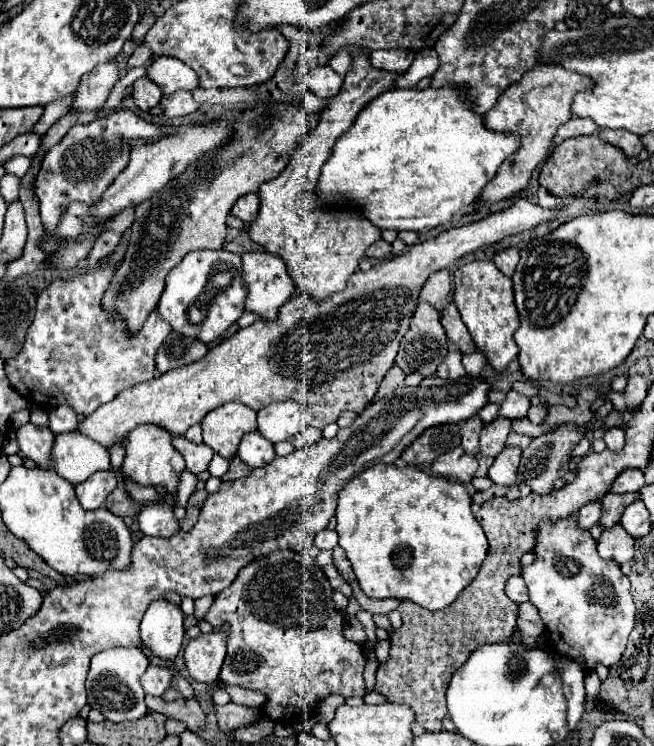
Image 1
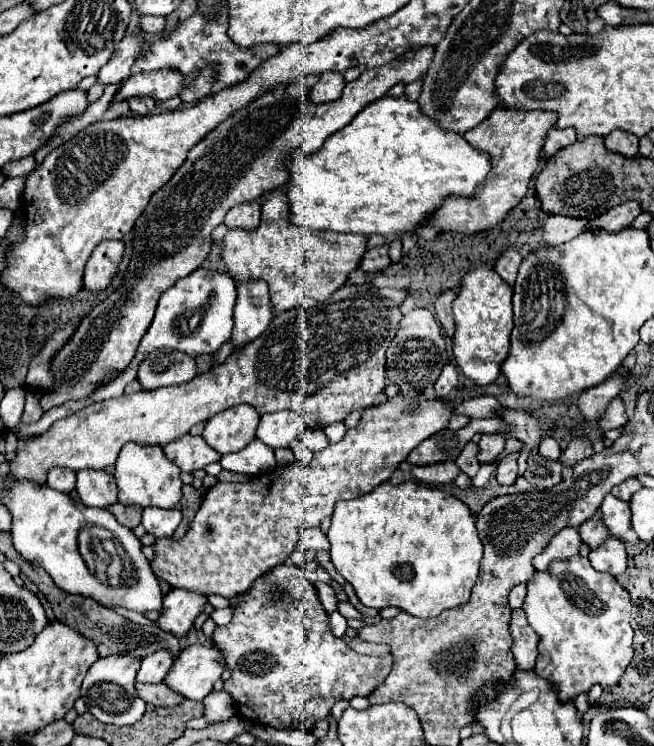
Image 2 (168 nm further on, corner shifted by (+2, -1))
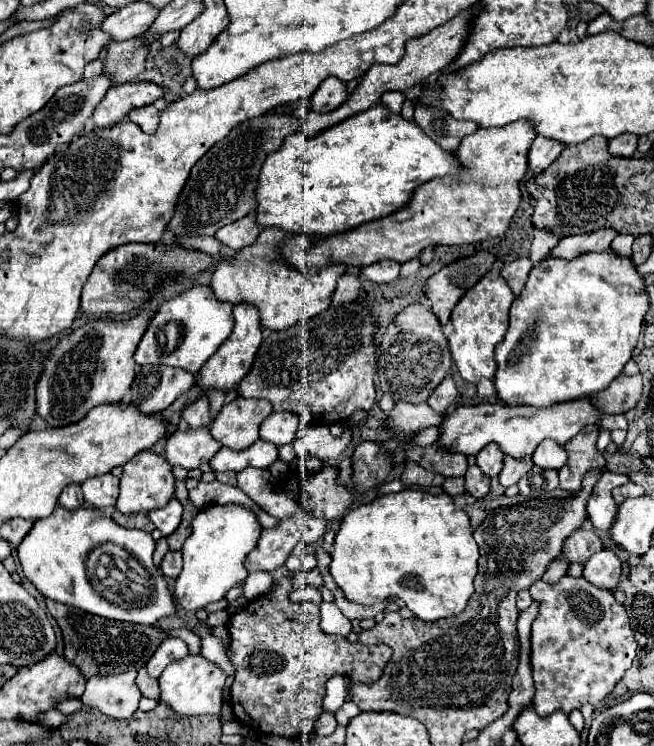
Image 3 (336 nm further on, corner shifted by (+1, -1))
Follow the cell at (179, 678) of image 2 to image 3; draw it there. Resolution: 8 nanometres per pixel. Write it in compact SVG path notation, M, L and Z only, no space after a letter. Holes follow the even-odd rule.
M187 655L185 659L171 663L171 667L167 667L167 671L163 671L163 675L159 677L161 687L159 701L179 715L203 715L203 713L219 715L223 705L225 679L227 675L219 665L207 661L201 655Z

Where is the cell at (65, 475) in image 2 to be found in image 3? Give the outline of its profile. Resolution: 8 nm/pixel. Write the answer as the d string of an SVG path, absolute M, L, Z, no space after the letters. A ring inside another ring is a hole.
M69 485L63 489L61 497L59 497L59 505L67 511L73 511L73 509L79 509L83 507L85 499L83 499L83 493L81 493L81 485Z

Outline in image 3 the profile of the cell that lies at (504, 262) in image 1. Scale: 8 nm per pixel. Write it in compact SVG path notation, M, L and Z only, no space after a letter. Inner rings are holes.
M519 257L513 263L509 263L507 267L503 267L501 277L507 281L507 285L511 287L511 291L515 293L515 297L521 295L525 283L527 283L531 267L533 267L533 263L531 263L529 257Z

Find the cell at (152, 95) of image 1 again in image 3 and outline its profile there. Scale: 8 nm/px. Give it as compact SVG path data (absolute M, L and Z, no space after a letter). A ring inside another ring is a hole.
M145 105L145 107L133 109L129 113L129 119L133 123L137 123L145 133L153 133L157 129L157 125L159 125L159 111L153 105Z

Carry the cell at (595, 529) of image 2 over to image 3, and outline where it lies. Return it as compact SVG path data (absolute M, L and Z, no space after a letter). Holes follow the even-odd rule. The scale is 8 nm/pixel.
M577 529L565 543L561 555L567 555L569 563L585 563L593 553L601 551L603 543L593 531Z

